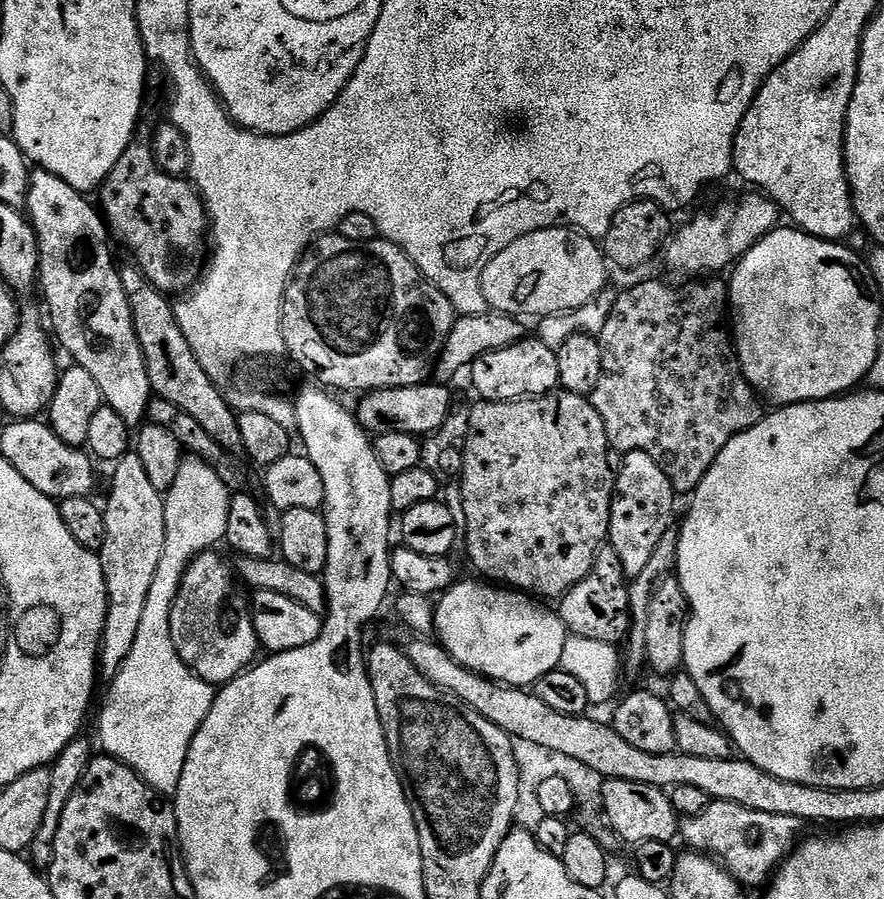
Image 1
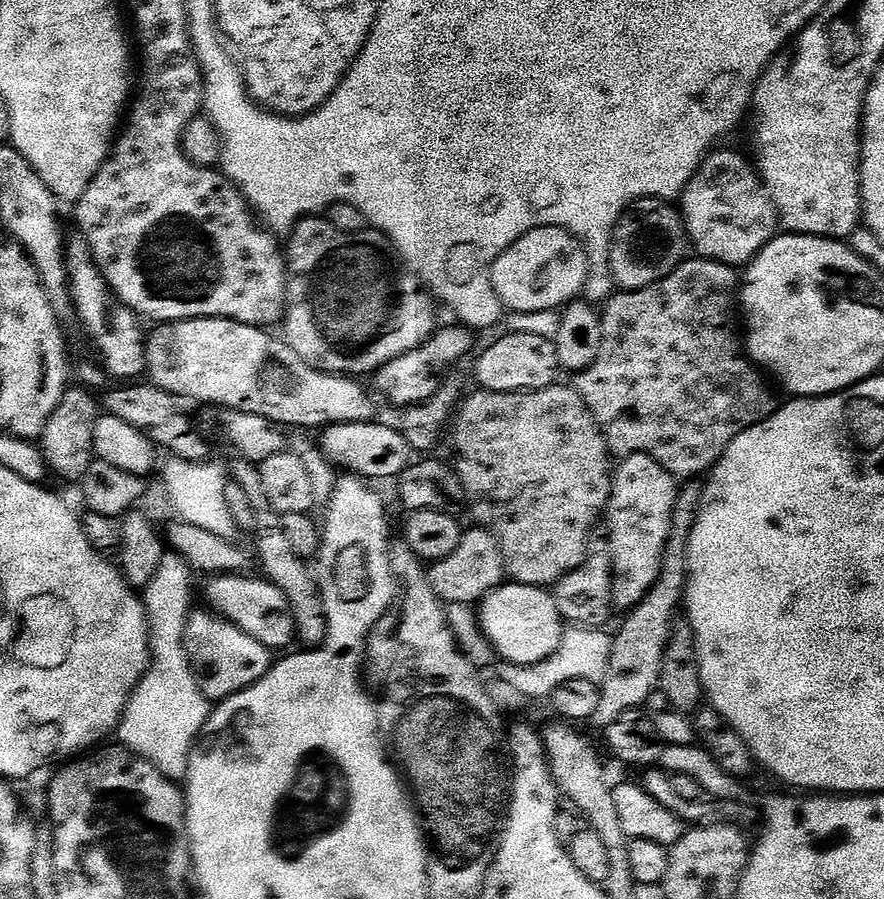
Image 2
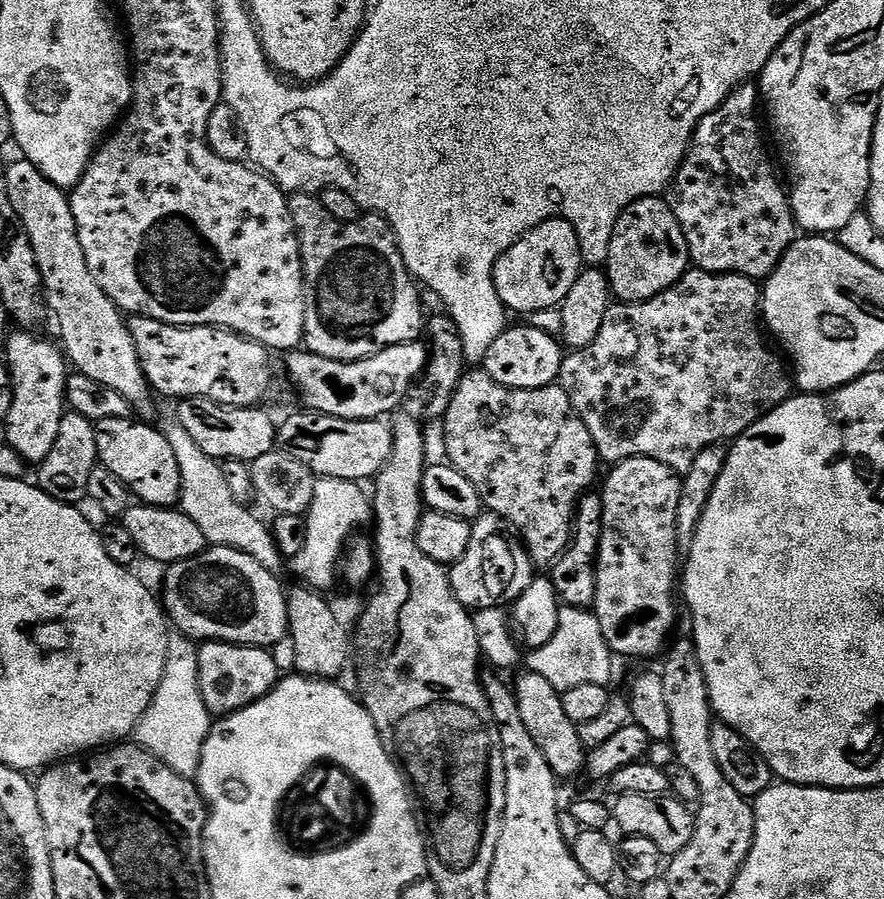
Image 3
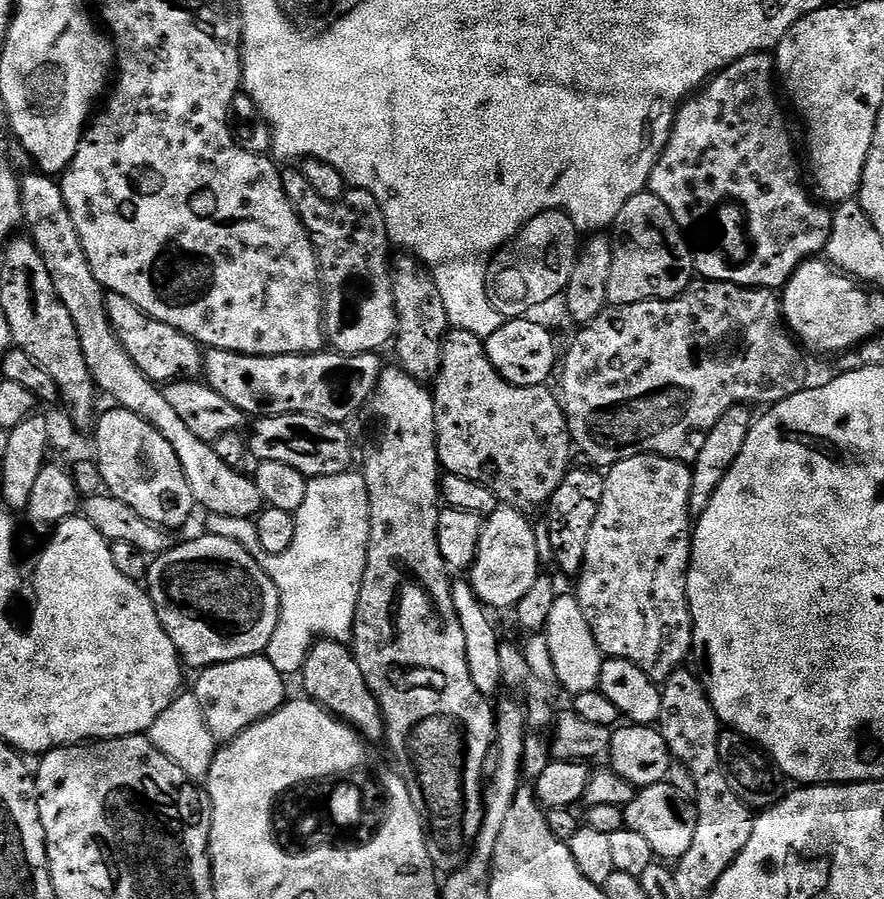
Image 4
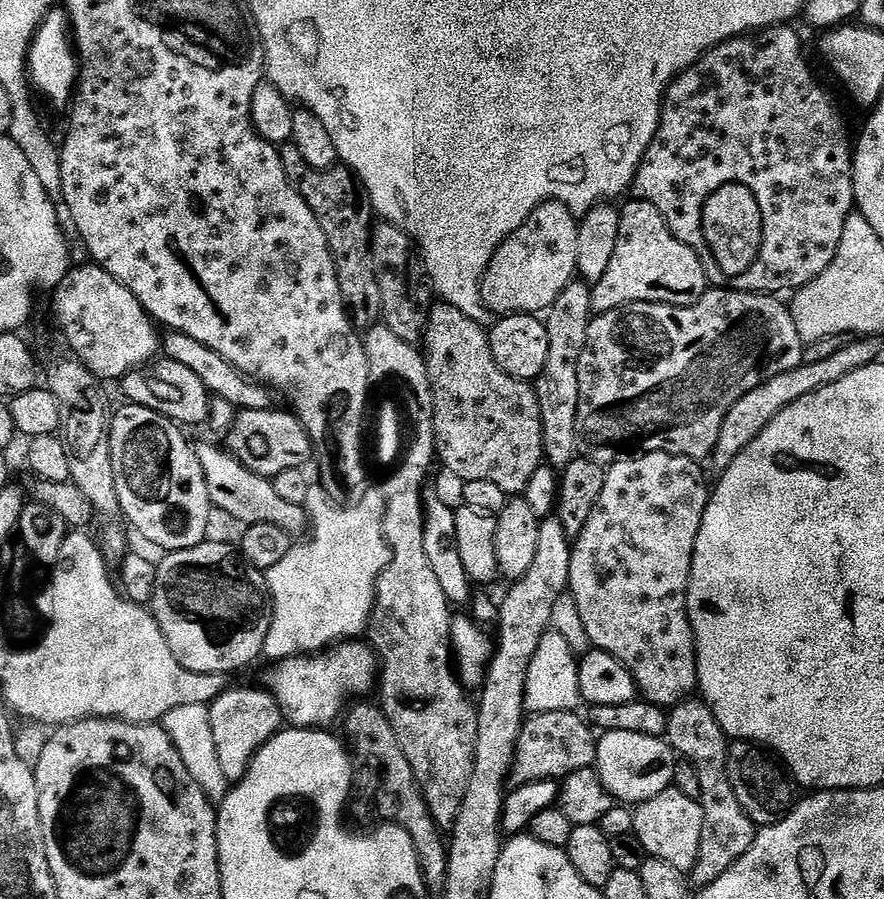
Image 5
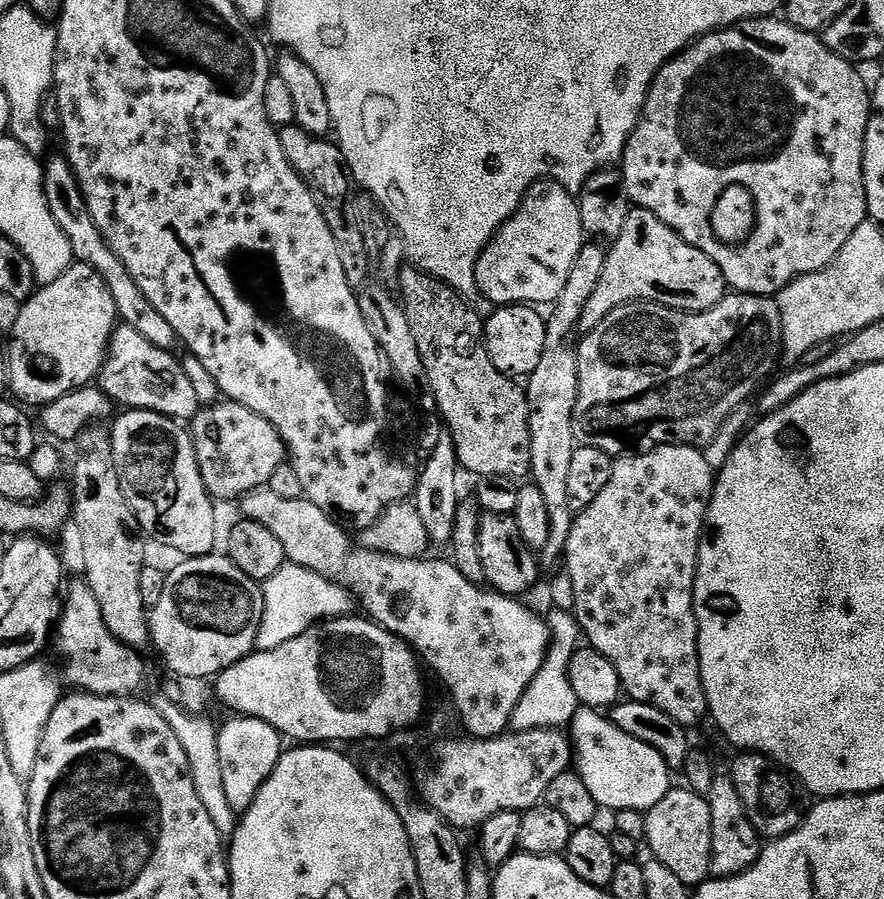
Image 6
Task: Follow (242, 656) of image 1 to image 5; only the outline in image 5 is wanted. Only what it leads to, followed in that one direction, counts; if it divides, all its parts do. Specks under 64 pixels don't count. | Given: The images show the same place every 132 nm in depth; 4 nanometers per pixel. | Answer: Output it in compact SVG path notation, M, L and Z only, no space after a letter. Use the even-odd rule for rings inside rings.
M229 686L208 705L210 731L214 733L214 747L218 749L218 759L222 771L230 782L241 780L248 772L250 762L270 742L270 738L281 731L285 723L272 693L260 688L235 688Z

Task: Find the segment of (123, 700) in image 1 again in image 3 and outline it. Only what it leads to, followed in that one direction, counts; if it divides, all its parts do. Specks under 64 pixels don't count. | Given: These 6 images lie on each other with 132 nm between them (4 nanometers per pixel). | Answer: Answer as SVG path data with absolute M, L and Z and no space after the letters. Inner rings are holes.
M159 397L155 404L156 415L154 417L156 427L169 442L171 449L174 450L174 456L178 460L180 474L180 499L178 501L179 509L187 514L198 530L202 531L202 536L206 538L209 545L213 547L237 548L240 552L248 554L271 572L279 573L281 571L283 557L277 550L276 543L269 533L266 533L266 526L252 512L247 505L240 504L232 494L229 486L226 484L225 475L222 474L220 464L210 459L204 451L194 442L190 434L183 429L182 420L178 416L177 403L169 397ZM169 635L168 649L166 650L166 670L162 674L162 682L158 686L146 714L142 714L134 733L135 743L139 744L141 748L145 748L150 755L161 760L166 766L170 766L170 770L189 778L195 777L200 771L200 755L204 749L204 740L211 732L214 723L206 702L202 702L202 694L198 686L197 647L197 641L190 640L187 636Z

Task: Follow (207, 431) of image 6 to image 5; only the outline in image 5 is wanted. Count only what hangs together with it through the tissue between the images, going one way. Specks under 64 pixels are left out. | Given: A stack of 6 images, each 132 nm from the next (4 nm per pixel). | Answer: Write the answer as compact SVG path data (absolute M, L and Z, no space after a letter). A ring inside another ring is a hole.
M272 408L237 411L236 420L226 433L227 451L254 474L269 478L282 474L282 470L303 468L309 463L307 460L311 461L314 456L312 440L298 417L288 410L276 411Z

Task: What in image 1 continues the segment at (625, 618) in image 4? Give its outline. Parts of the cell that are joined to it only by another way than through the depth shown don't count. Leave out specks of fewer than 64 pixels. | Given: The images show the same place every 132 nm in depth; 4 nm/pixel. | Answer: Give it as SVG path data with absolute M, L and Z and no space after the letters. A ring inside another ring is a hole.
M626 452L621 460L624 461L618 464L618 471L615 473L616 489L612 495L607 543L615 548L618 558L622 558L622 570L626 570L626 574L631 578L642 574L642 569L650 563L650 558L654 555L654 546L658 546L658 542L662 542L662 534L673 527L672 515L676 512L678 493L660 463L650 454Z

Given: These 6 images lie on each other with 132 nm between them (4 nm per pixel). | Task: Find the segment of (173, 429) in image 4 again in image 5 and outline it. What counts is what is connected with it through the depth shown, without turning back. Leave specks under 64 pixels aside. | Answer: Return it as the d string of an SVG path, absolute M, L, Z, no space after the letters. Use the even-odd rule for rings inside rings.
M212 444L199 445L196 448L196 457L206 478L206 490L212 499L213 509L217 513L225 512L226 515L241 520L241 525L244 526L270 522L270 526L278 526L287 532L303 533L306 528L304 506L278 498L278 494L274 494L274 486L269 477L254 474L249 468L242 466L242 462L231 452L220 448L215 448Z

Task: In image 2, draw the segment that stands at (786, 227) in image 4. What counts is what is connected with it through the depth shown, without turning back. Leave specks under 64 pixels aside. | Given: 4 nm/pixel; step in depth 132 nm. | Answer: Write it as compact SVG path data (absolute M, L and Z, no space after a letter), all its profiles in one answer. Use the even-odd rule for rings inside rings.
M720 146L709 152L707 158L700 163L694 178L690 178L686 190L680 195L678 211L684 221L687 239L691 247L692 244L696 247L697 257L716 260L720 264L747 266L771 240L776 239L781 227L780 217L776 214L774 202L764 189L764 183L760 181L760 173L756 171L755 163L749 157L747 160L742 153L724 147Z

